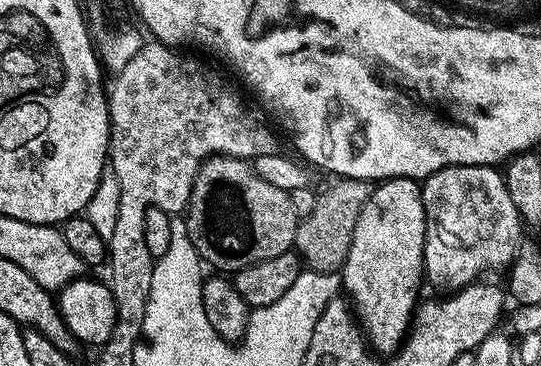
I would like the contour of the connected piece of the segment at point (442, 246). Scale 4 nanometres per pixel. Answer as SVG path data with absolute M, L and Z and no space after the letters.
M448 166L439 172L430 174L428 178L424 179L421 186L421 195L423 196L423 204L425 205L425 272L424 277L429 278L437 286L442 286L442 291L452 292L460 290L462 286L468 286L471 282L476 282L488 270L501 270L504 271L510 265L517 255L518 243L523 238L523 223L519 212L515 208L515 204L511 200L511 196L505 187L505 179L500 169L492 166Z

